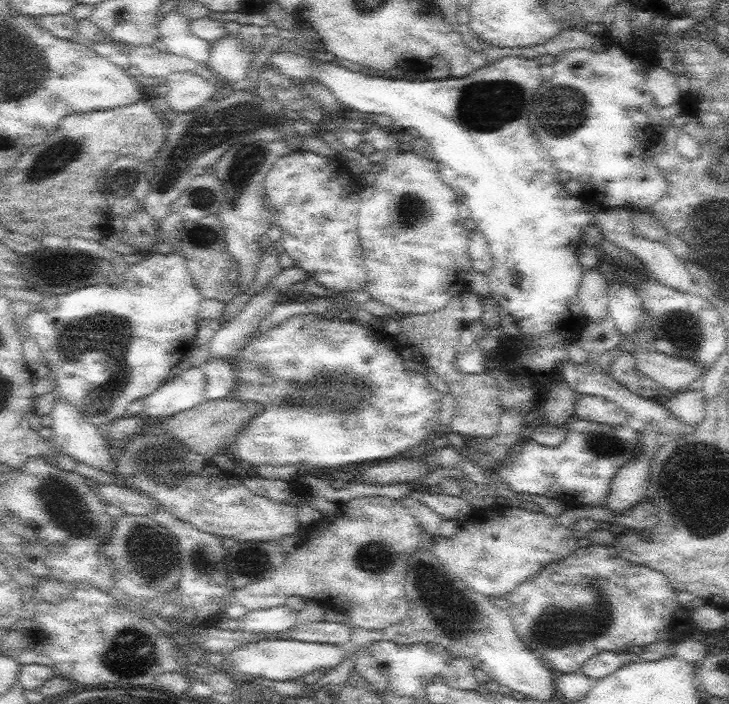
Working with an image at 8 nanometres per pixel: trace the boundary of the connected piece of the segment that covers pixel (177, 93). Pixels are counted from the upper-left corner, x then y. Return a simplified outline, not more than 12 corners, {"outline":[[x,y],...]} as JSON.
{"outline":[[194,72],[166,78],[169,108],[192,112],[217,97]]}

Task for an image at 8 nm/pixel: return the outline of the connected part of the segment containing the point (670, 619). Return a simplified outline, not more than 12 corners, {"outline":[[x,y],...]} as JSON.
{"outline":[[588,544],[506,599],[574,672],[692,632],[669,578]]}

